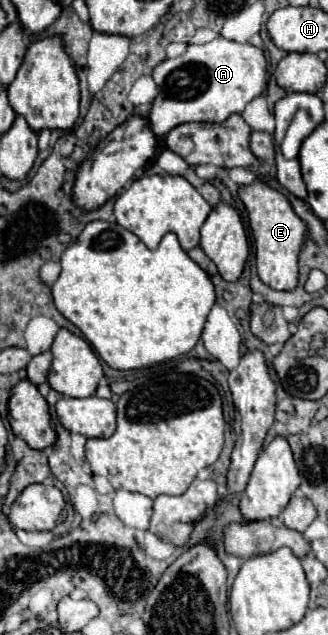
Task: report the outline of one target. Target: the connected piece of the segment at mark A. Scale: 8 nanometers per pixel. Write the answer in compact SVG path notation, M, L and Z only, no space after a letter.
M216 36L206 44L188 44L182 56L160 62L152 78L160 92L152 102L148 122L152 132L162 138L186 122L220 124L230 114L244 112L246 104L260 96L266 86L266 62L260 48Z

